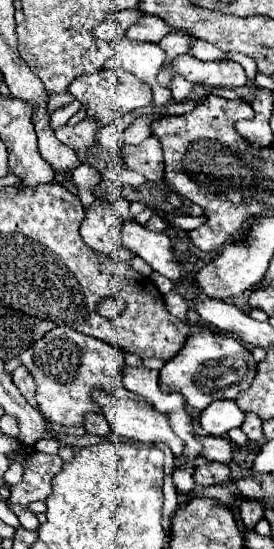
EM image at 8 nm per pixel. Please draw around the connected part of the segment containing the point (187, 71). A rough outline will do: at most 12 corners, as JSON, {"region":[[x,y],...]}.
{"region":[[180,54],[164,64],[158,80],[182,76],[200,88],[240,88],[246,72],[230,60],[204,62]]}

